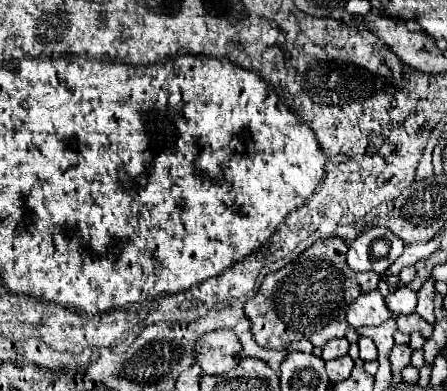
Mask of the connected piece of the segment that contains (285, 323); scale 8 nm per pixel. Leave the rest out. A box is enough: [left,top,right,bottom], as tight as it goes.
[245,237,379,349]

